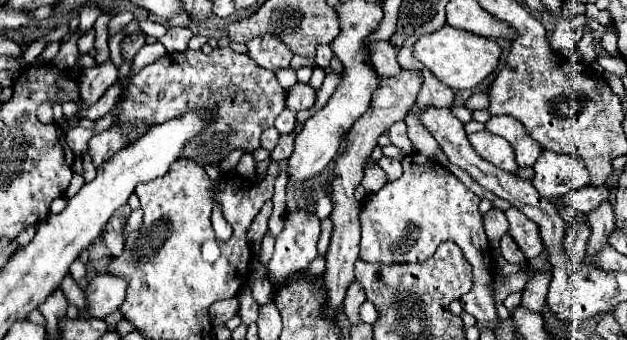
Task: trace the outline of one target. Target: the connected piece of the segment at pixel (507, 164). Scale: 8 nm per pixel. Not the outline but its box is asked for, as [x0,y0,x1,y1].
[468,130,518,172]

